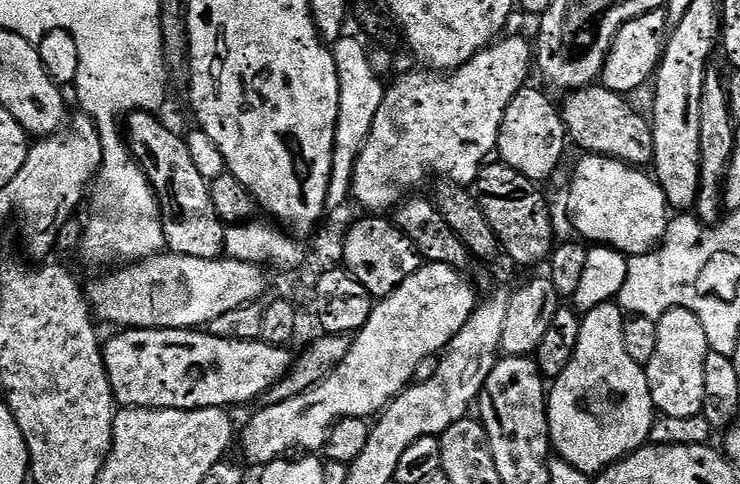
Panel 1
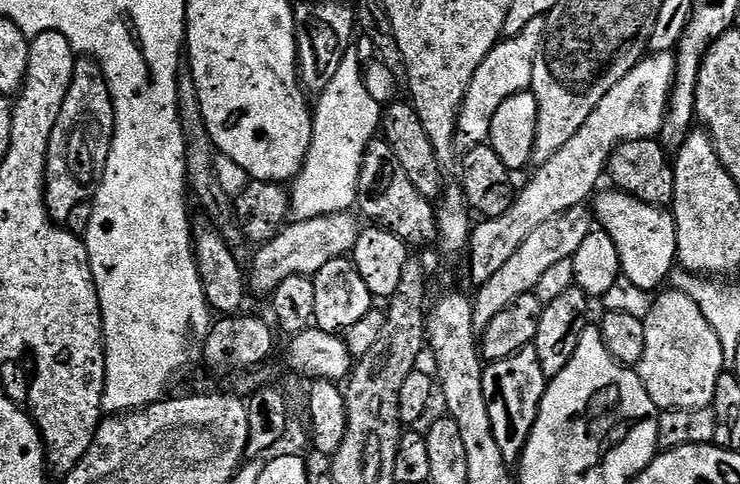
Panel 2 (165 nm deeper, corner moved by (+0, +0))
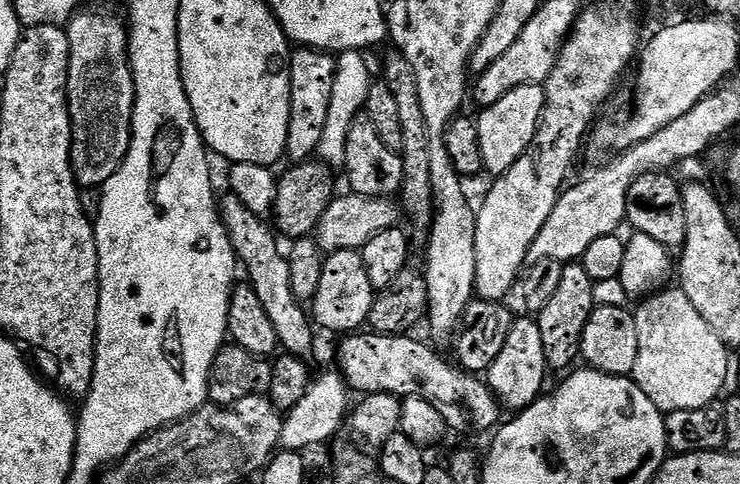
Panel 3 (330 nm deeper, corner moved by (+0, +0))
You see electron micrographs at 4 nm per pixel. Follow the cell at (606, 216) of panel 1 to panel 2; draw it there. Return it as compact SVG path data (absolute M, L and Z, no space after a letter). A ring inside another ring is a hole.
M619 190L607 191L601 191L595 197L595 223L614 238L623 275L638 278L641 285L648 286L652 276L663 274L664 260L676 260L676 219L671 211L650 206L630 194Z

